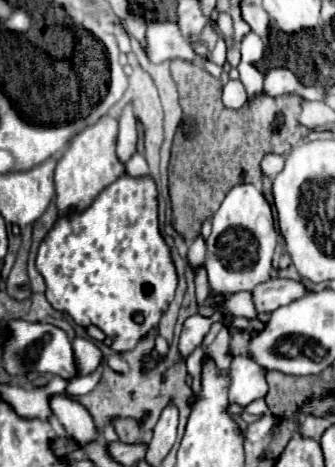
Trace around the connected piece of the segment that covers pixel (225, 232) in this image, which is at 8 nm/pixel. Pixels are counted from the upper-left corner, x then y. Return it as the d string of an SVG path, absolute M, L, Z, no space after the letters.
M252 184L234 186L218 212L212 216L212 234L206 240L206 270L210 288L230 296L242 290L254 290L260 282L270 278L272 256L276 248L276 228L274 216L264 194Z

